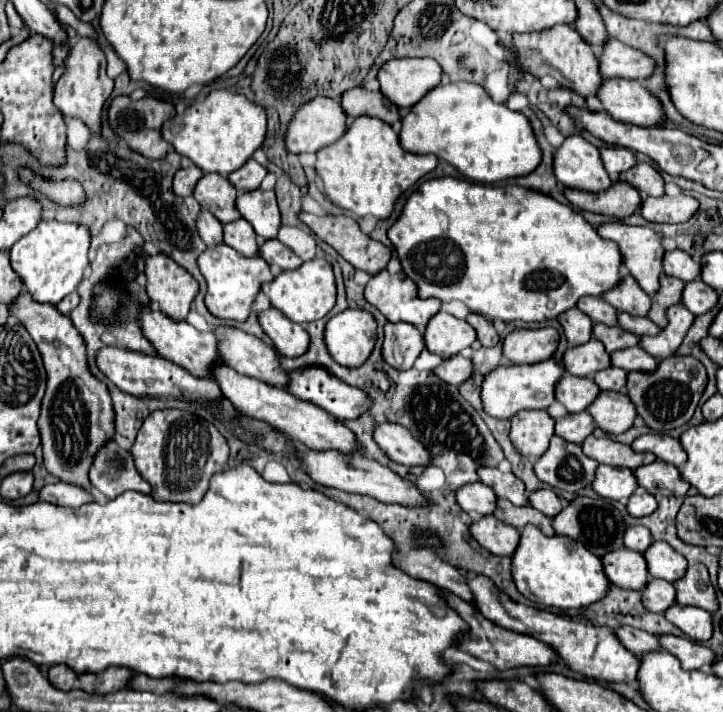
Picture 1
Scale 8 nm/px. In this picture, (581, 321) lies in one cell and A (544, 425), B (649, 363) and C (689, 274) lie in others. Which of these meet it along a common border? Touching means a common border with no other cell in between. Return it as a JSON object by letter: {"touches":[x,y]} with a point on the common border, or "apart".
{"A":"apart","B":"apart","C":"apart"}

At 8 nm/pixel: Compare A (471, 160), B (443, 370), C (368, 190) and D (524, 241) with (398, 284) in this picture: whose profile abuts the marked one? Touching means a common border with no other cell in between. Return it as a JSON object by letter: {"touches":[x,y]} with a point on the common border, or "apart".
{"A":"apart","B":"apart","C":"apart","D":{"touches":[415,289]}}

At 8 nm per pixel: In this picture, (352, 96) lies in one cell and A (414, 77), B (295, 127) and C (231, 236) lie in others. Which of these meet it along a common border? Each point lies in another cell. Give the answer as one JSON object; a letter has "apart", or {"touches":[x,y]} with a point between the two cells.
{"A":{"touches":[390,100]},"B":{"touches":[343,110]},"C":"apart"}

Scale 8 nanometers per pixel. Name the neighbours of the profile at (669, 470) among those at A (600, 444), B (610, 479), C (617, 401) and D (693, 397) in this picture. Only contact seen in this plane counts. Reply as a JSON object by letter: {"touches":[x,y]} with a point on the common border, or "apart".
{"A":{"touches":[644,464]},"B":{"touches":[634,477]},"C":"apart","D":"apart"}

